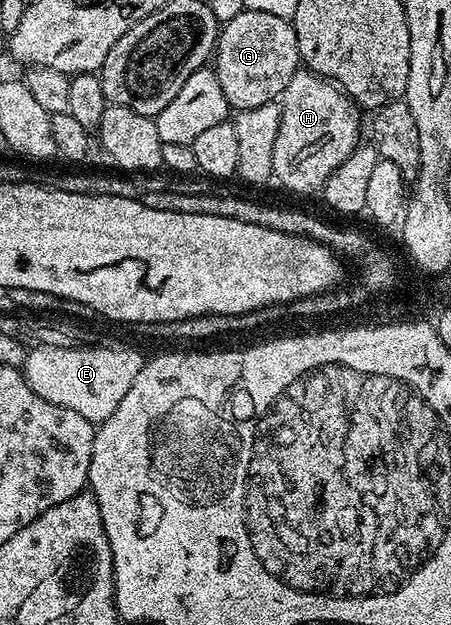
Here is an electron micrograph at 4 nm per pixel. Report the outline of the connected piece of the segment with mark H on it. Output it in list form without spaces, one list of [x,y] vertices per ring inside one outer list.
[[[297,71],[284,88],[280,106],[280,122],[278,123],[278,139],[274,139],[274,167],[272,176],[281,181],[292,193],[316,193],[324,188],[326,179],[346,163],[346,159],[361,144],[360,116],[361,110],[355,101],[340,88],[339,85],[320,77],[311,71]]]

